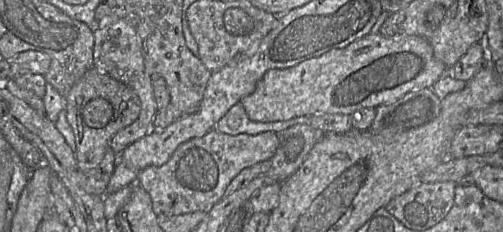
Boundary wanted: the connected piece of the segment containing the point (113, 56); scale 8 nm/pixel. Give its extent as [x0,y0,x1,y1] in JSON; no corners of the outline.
[94,21,157,155]

